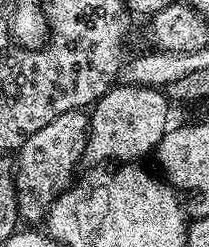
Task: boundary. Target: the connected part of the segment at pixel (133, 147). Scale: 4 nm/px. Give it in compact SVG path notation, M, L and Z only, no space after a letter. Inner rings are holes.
M125 84L111 86L109 92L101 100L95 102L92 107L85 161L87 163L94 162L90 164L134 164L142 160L145 154L153 155L171 125L170 109L172 109L172 103L161 89L153 86L128 86Z

